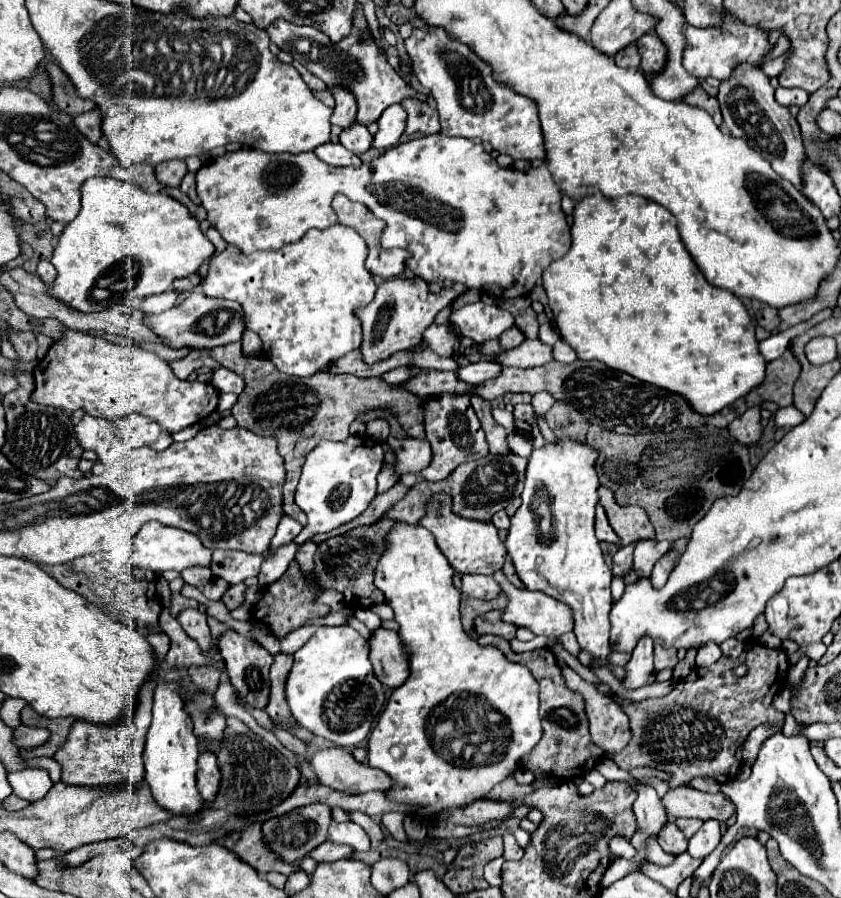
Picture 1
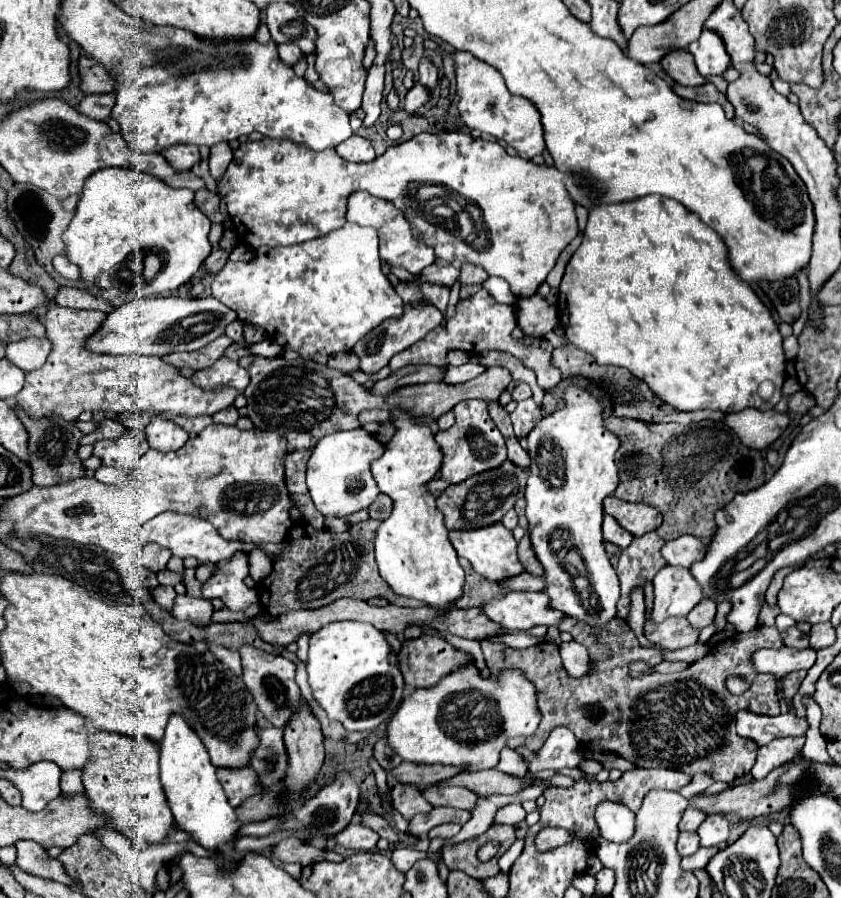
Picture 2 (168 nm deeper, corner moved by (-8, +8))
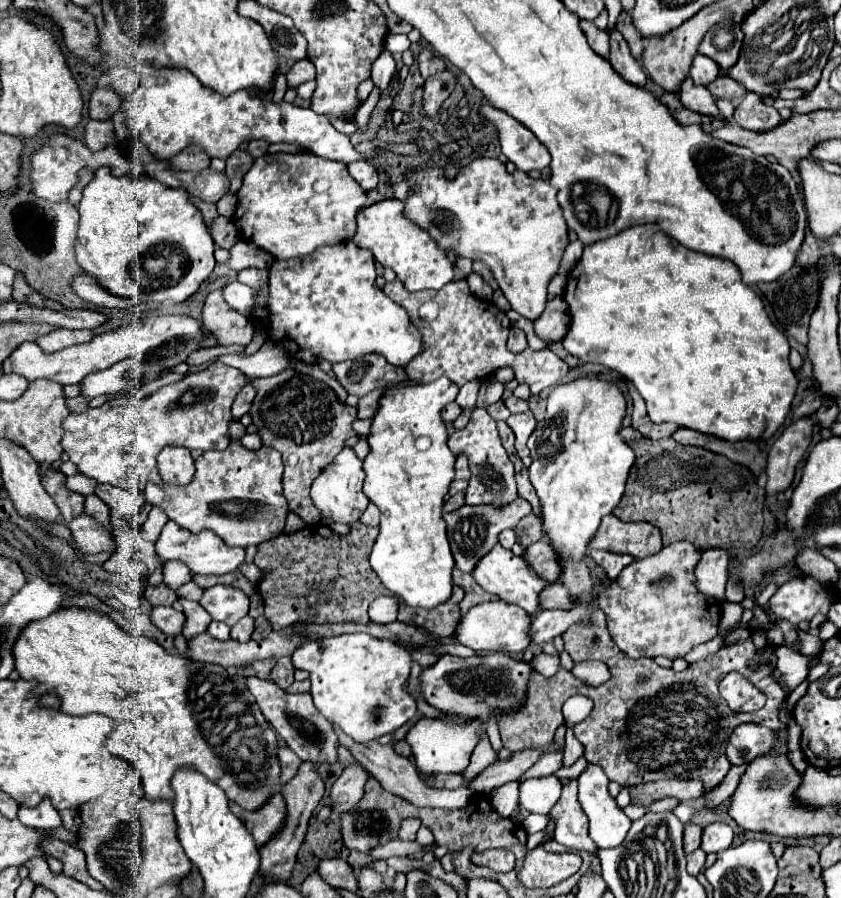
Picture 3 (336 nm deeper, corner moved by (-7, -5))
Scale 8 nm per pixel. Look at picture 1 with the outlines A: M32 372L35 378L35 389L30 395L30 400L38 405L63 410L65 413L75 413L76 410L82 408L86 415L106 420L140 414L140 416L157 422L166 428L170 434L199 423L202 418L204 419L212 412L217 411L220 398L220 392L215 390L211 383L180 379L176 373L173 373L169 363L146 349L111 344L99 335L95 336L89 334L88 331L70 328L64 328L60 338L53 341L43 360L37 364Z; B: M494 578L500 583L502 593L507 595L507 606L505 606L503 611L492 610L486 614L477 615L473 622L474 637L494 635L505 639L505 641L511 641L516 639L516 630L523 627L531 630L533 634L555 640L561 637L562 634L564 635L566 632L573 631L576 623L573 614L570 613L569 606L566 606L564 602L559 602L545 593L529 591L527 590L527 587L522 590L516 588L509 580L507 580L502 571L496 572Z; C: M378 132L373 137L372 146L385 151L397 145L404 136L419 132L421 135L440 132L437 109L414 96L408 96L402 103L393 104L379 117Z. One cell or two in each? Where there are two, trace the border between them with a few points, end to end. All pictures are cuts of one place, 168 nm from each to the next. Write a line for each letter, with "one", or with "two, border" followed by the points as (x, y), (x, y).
A: one
B: two, border (501, 611), (500, 617), (517, 629)
C: two, border (402, 103), (406, 114), (404, 135)

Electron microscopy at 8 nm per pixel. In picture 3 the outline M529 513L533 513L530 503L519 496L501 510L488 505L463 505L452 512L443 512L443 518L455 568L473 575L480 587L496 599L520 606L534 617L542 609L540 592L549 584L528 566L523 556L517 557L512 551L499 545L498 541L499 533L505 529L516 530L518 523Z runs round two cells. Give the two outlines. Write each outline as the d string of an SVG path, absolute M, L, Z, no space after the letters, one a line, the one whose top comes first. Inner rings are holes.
M520 496L501 510L488 505L463 505L452 512L443 512L455 568L466 574L472 574L473 568L476 568L480 558L487 555L496 544L499 544L499 533L505 529L516 530L518 523L529 513L533 513L530 503Z
M496 544L484 557L480 558L476 568L473 568L473 579L487 593L500 600L522 607L526 613L536 616L541 611L540 592L549 584L528 566L523 556L517 557L509 549Z

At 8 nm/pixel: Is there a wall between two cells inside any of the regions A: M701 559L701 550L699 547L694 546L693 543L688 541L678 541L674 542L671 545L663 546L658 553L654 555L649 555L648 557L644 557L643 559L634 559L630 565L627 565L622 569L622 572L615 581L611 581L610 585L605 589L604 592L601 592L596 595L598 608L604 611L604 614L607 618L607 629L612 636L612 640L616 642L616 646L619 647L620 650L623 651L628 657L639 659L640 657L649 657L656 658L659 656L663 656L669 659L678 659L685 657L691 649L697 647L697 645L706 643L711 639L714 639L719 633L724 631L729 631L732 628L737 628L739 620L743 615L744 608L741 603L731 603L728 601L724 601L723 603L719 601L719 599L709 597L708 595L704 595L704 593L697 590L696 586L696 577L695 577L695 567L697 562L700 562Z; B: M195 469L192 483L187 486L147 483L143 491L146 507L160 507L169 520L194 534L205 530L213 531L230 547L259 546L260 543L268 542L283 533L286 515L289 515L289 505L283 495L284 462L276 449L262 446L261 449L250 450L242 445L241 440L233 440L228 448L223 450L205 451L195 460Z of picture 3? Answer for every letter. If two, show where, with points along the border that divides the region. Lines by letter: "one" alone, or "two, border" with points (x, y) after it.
A: two, border (722, 603), (719, 613), (720, 618), (717, 624), (719, 632)
B: one

